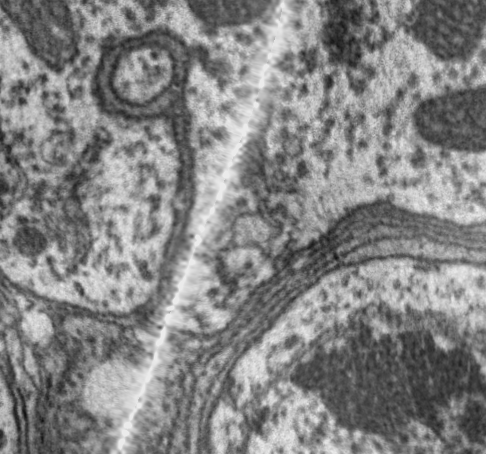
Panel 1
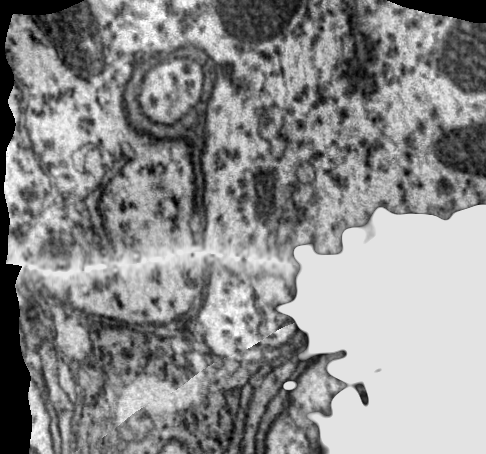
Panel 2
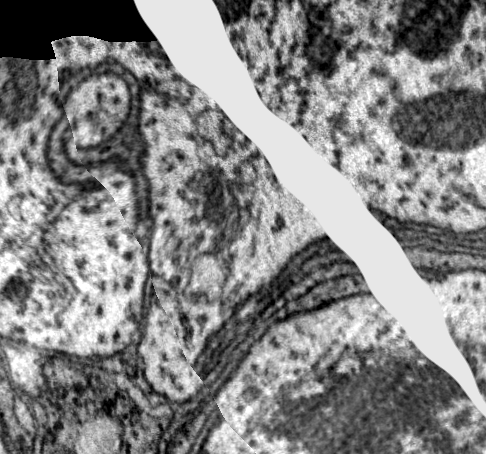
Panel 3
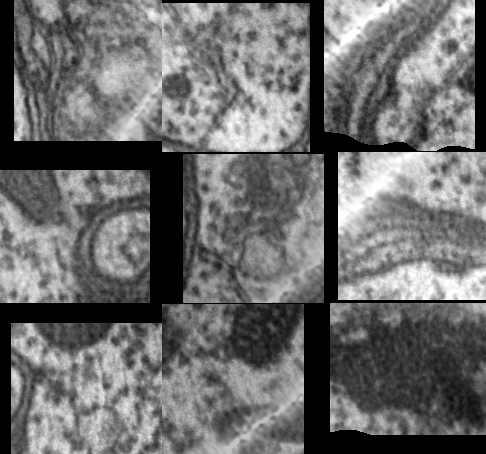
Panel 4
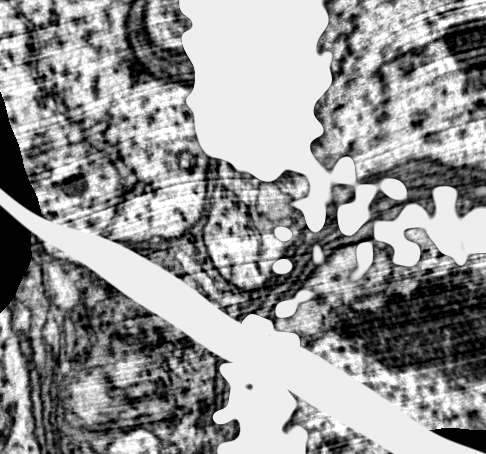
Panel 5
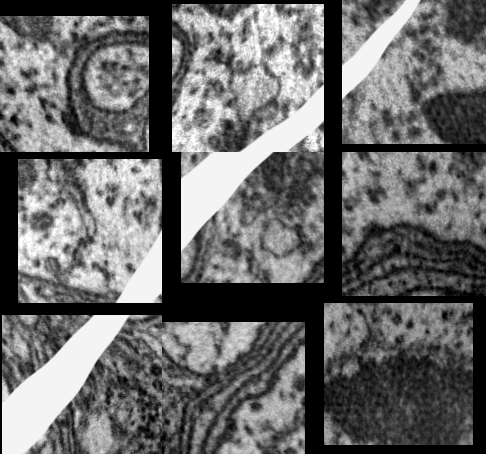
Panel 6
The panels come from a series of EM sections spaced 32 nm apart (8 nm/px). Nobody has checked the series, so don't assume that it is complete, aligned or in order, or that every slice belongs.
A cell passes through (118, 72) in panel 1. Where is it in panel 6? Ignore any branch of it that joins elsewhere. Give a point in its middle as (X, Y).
(119, 77)

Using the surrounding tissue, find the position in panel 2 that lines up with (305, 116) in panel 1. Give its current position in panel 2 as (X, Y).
(319, 144)

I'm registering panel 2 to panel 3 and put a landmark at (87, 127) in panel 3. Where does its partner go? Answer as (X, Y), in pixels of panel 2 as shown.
(162, 107)

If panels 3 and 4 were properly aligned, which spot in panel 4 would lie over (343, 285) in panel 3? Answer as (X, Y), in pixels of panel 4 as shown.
(402, 246)

